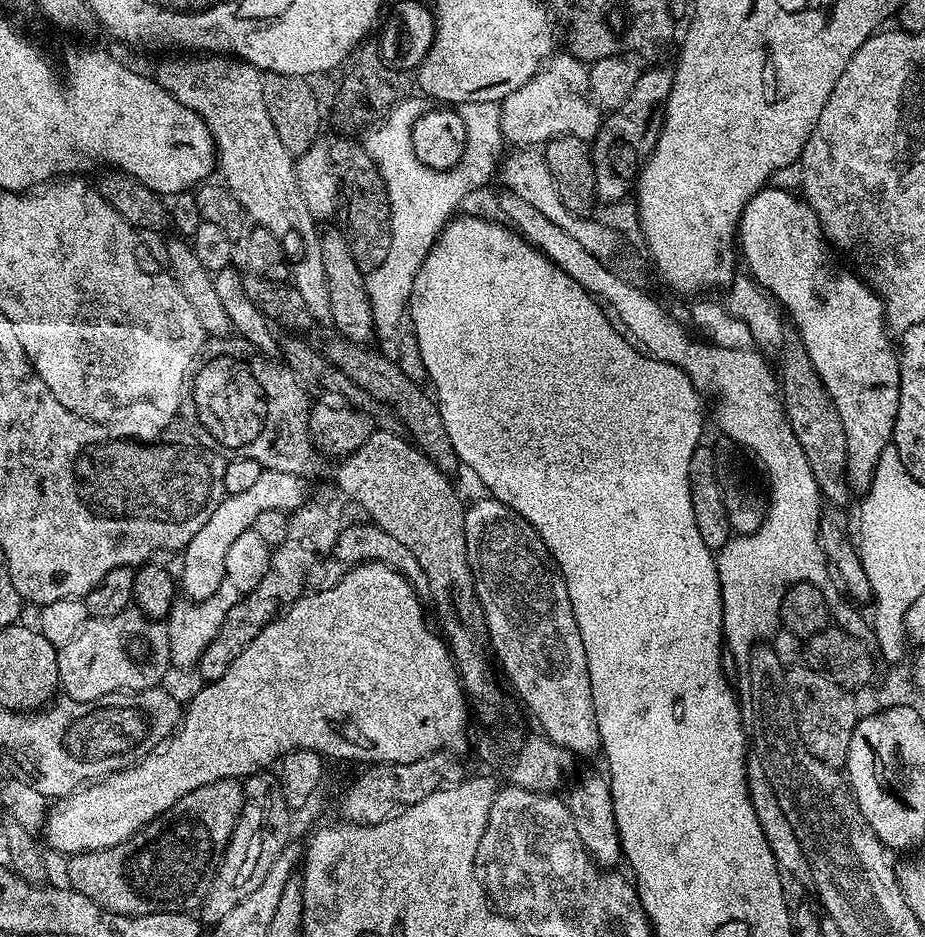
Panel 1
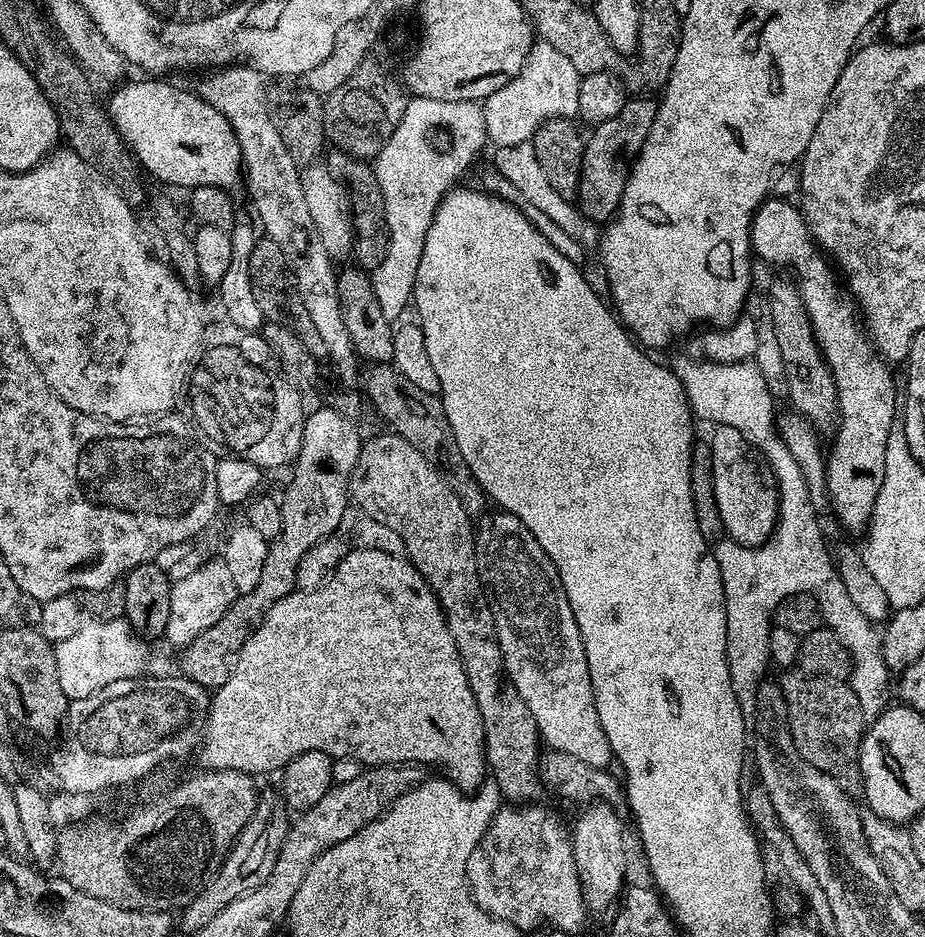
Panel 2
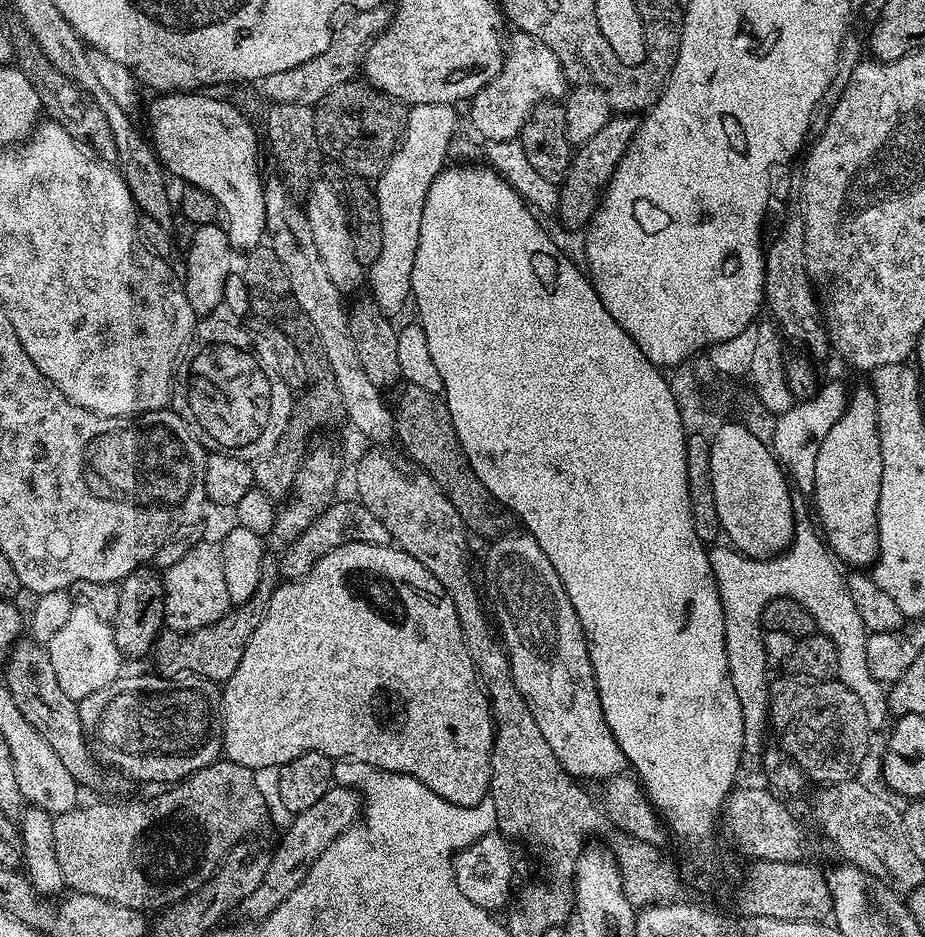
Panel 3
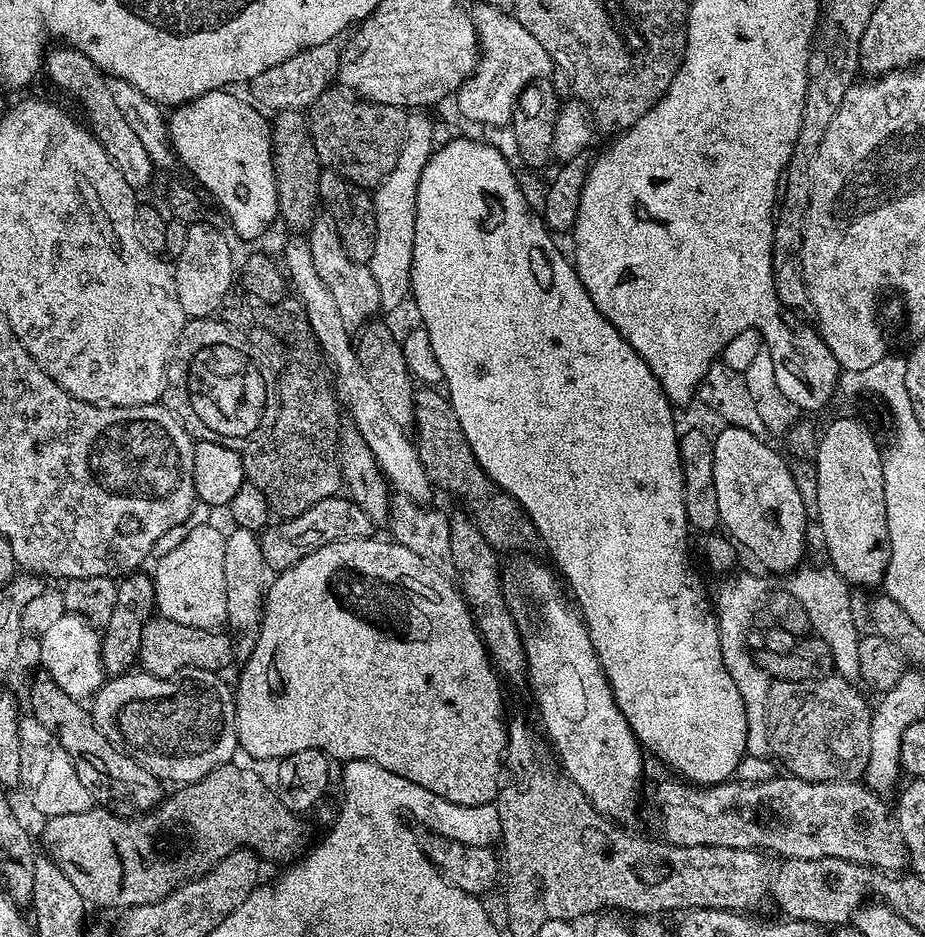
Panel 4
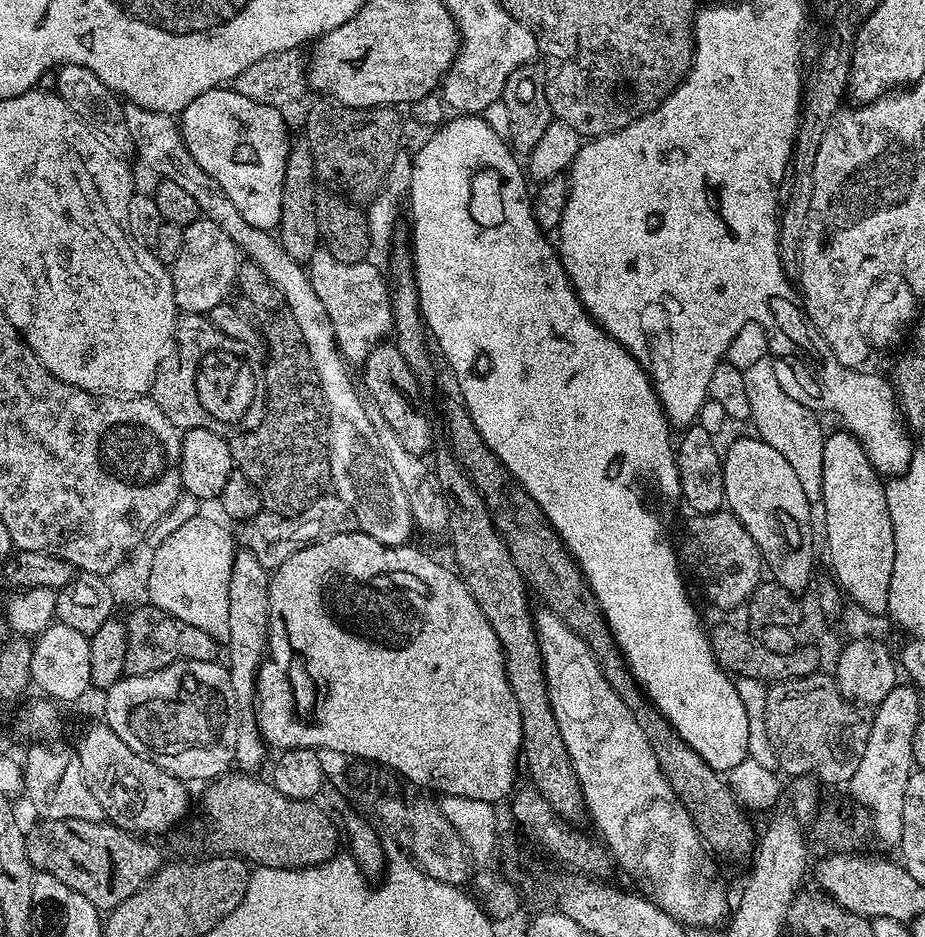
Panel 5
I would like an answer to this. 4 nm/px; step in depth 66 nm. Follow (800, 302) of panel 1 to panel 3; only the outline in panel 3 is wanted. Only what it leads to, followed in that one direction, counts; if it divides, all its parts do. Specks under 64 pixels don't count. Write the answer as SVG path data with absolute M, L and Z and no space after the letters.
M864 386L851 393L847 410L827 431L818 449L814 475L814 500L822 535L833 556L852 570L864 570L874 565L879 554L882 472L876 396L871 387Z

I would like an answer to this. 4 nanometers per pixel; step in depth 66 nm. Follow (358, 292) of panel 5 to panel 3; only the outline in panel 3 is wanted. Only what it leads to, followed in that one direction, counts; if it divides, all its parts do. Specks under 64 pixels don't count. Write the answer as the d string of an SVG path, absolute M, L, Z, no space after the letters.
M327 178L313 180L307 192L308 201L305 199L302 207L310 222L310 231L314 233L314 243L318 245L322 266L326 266L326 274L330 274L330 282L334 282L336 289L342 294L348 294L359 284L365 283L366 268L360 263L356 253L356 243L352 237L352 225L348 219L347 207L342 203L337 185Z

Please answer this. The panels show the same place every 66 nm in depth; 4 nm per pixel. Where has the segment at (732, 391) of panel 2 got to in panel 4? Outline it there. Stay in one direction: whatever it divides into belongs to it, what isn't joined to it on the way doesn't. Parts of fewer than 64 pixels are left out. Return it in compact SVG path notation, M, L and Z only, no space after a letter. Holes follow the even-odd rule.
M801 563L795 572L787 577L786 590L806 606L806 614L815 631L830 646L832 666L837 676L844 676L853 682L861 679L859 672L858 648L862 637L861 630L856 629L856 612L852 609L853 589L831 566L819 568L816 564ZM736 576L728 580L714 596L714 611L720 629L722 642L722 662L734 678L742 706L746 710L746 752L749 756L768 756L768 685L770 677L756 665L753 649L748 649L748 631L754 628L754 613L766 595L766 587L756 576Z

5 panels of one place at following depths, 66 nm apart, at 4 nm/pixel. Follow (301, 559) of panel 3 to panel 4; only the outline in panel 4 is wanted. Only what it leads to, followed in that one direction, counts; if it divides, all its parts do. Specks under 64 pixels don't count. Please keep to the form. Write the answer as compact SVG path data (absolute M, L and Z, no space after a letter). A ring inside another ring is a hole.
M347 495L330 496L310 506L300 516L285 519L265 527L259 533L264 564L273 573L284 572L297 564L306 554L339 540L358 540L373 535L372 519ZM273 527L273 528L272 528Z

